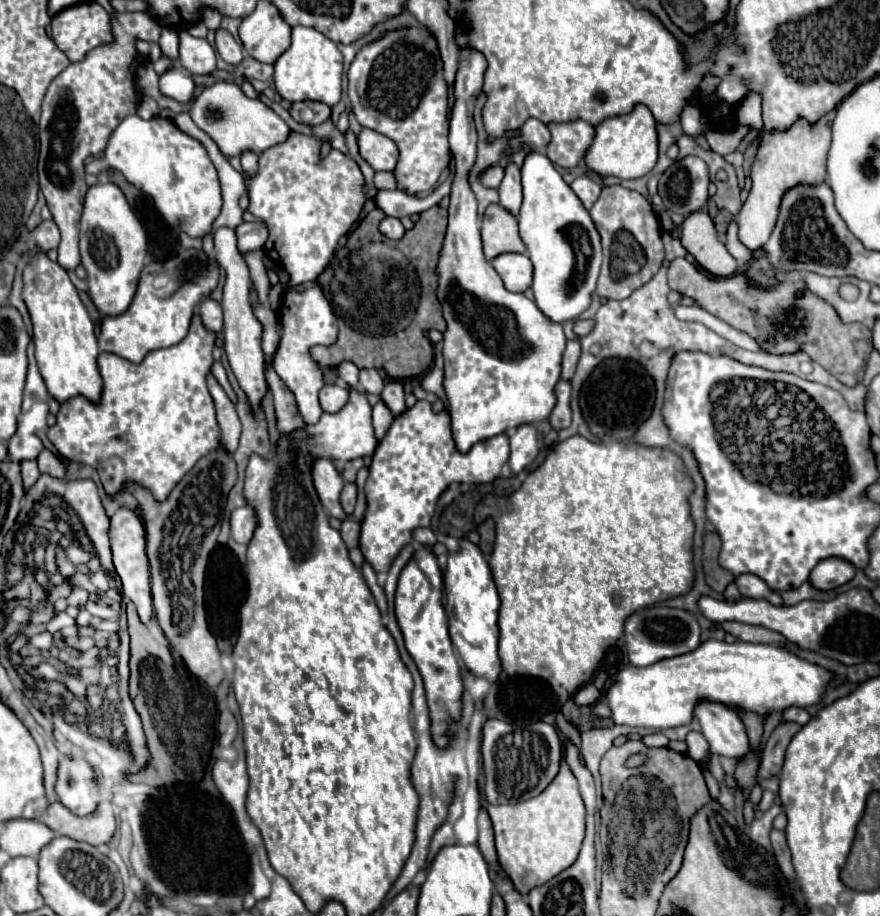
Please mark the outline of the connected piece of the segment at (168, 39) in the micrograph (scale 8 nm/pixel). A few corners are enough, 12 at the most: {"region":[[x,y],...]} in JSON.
{"region":[[163,27],[159,46],[164,55],[178,62],[178,34]]}

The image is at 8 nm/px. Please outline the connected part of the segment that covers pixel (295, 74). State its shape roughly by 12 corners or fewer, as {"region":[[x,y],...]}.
{"region":[[294,26],[274,64],[288,102],[334,106],[342,54],[314,28]]}

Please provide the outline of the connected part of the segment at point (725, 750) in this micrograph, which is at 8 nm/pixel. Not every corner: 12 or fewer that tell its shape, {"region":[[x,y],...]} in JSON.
{"region":[[722,702],[694,708],[710,754],[740,758],[748,736]]}

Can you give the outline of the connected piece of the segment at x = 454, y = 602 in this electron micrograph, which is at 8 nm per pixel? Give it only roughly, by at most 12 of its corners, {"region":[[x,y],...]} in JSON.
{"region":[[478,546],[444,572],[448,630],[464,666],[496,682],[500,598]]}

